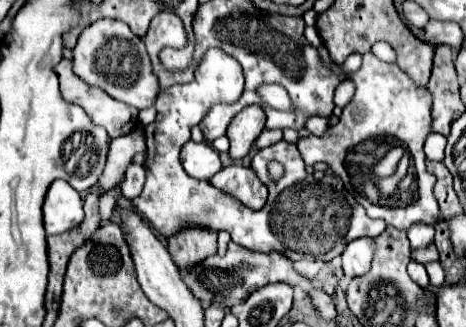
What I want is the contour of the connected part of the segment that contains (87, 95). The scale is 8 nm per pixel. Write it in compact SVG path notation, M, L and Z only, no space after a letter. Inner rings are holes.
M61 59L55 67L55 73L59 77L59 89L61 89L61 97L69 103L75 103L79 107L85 109L85 113L91 117L91 121L99 127L103 127L111 139L121 137L131 133L137 127L137 111L113 97L109 97L105 91L101 91L99 87L89 87L87 83L81 83L81 79L77 79L77 75L73 75L73 65L71 59Z

